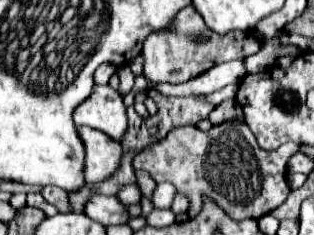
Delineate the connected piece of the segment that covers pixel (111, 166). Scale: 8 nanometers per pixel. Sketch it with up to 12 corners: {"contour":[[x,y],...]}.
{"contour":[[80,129],[88,183],[116,175],[122,145],[96,129]]}

